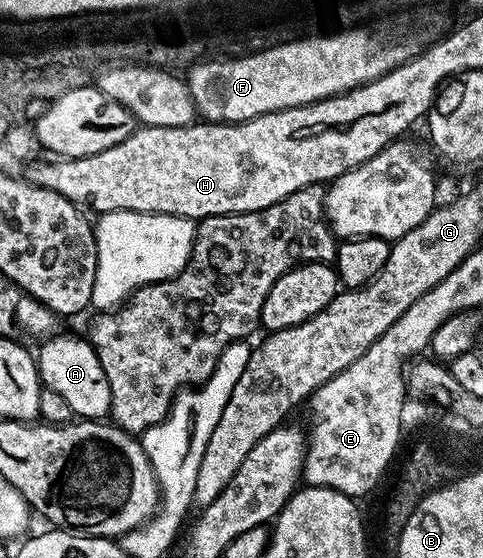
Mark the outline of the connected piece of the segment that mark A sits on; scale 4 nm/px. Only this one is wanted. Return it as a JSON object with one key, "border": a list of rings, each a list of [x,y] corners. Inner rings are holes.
{"border":[[[57,333],[39,344],[38,370],[41,384],[47,390],[59,393],[70,405],[73,416],[81,420],[103,420],[111,412],[110,381],[102,373],[102,365],[87,338]]]}

